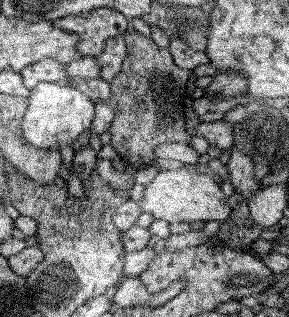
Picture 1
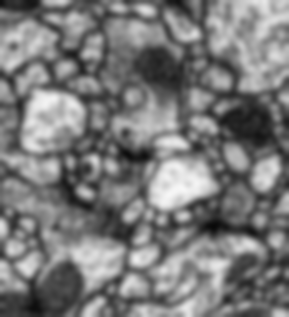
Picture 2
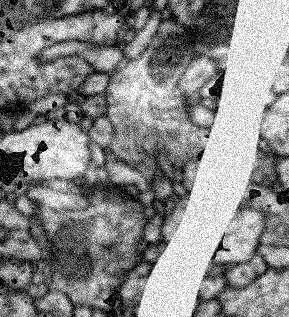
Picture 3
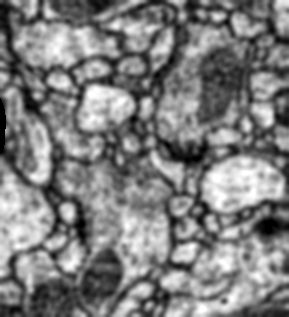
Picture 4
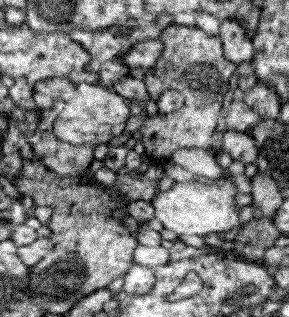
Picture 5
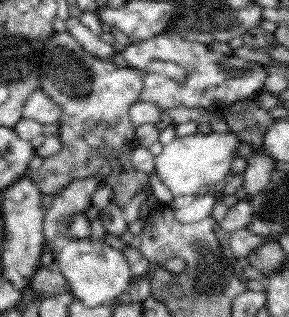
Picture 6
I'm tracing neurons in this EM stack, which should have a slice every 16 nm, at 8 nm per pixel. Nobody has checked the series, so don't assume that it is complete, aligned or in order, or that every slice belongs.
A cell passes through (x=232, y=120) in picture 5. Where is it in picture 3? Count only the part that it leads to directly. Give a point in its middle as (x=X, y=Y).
(x=21, y=244)

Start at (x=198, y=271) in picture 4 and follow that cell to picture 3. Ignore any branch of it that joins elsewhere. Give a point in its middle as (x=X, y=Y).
(x=5, y=79)

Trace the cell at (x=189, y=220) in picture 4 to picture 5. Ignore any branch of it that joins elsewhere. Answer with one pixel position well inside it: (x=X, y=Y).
(x=148, y=236)

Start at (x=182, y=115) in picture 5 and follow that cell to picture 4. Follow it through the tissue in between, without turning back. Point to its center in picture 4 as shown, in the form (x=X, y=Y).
(x=200, y=93)

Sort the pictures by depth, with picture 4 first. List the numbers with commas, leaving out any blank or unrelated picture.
4, 3, 1, 6, 2, 5

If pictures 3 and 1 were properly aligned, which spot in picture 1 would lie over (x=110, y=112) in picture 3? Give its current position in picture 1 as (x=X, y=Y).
(x=115, y=235)

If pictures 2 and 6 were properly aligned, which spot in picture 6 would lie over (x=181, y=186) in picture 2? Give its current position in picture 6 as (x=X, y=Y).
(x=190, y=158)

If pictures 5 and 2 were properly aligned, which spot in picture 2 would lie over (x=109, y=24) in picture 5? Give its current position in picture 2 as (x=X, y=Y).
(x=75, y=1)

